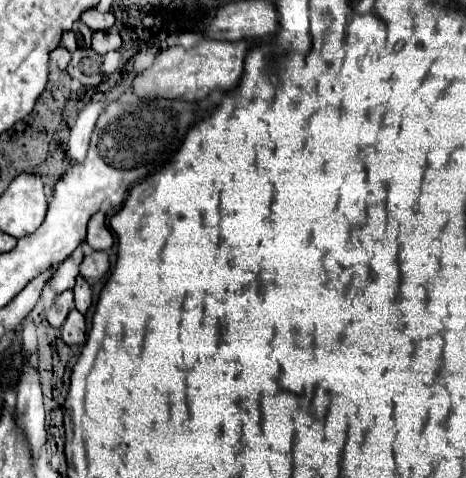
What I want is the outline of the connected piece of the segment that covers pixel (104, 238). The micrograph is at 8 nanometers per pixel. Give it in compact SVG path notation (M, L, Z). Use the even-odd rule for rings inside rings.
M95 212L89 220L87 226L87 238L85 242L93 248L93 250L109 250L113 246L113 234L107 228L105 222L105 212Z

